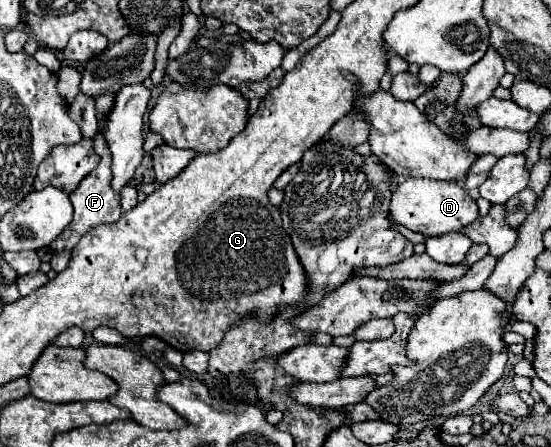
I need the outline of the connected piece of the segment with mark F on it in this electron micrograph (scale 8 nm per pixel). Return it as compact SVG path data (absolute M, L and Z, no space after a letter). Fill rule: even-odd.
M96 133L92 137L92 147L94 151L100 155L100 163L98 167L88 173L78 189L74 193L70 193L70 201L74 205L74 219L72 223L64 229L64 233L60 235L60 239L56 239L56 243L52 243L52 251L62 251L62 249L72 249L82 235L86 235L92 227L96 225L102 225L102 223L116 223L122 215L122 207L120 207L120 195L112 189L112 171L110 171L110 165L112 165L112 155L110 155L110 149L108 149L108 143L104 143L104 137L100 133Z

